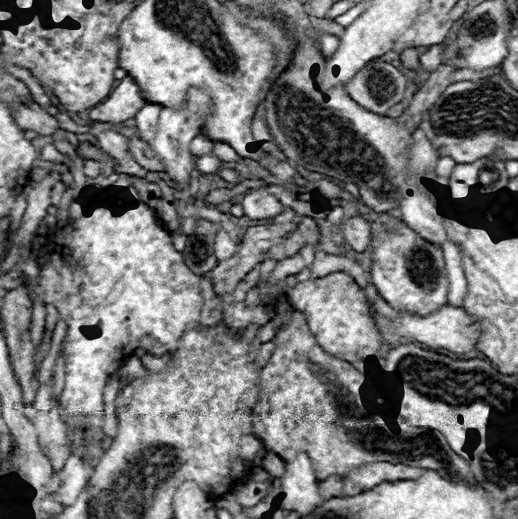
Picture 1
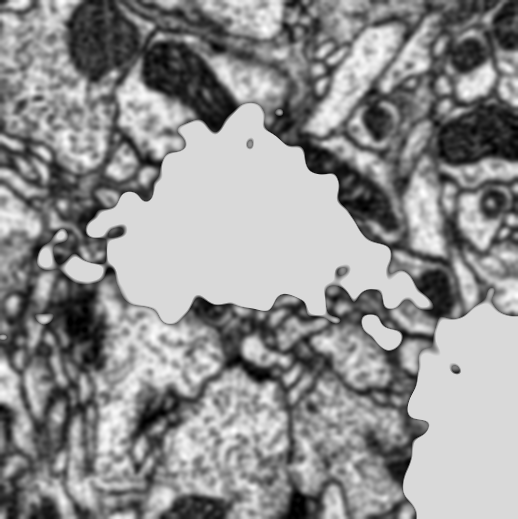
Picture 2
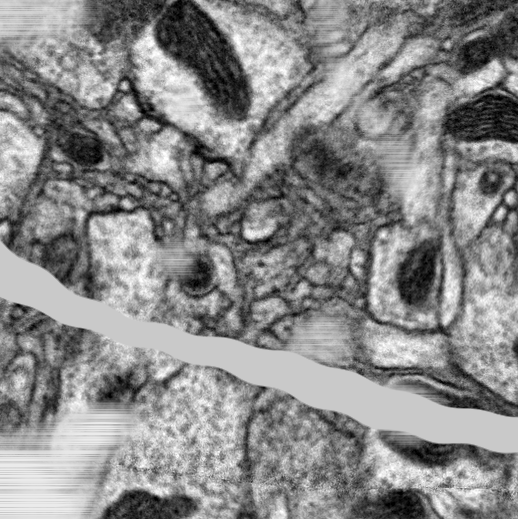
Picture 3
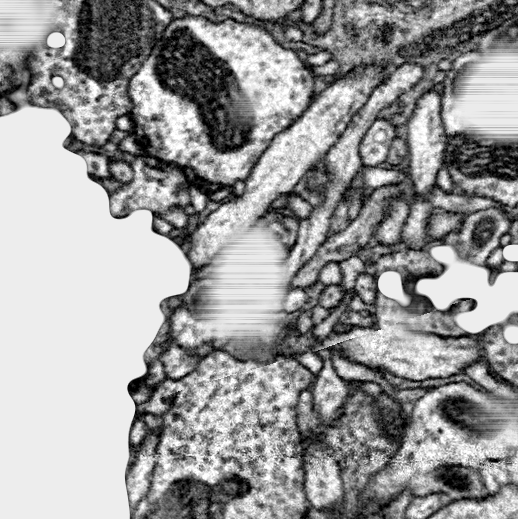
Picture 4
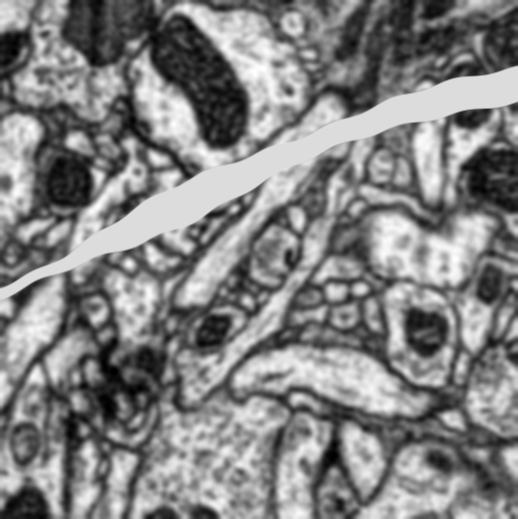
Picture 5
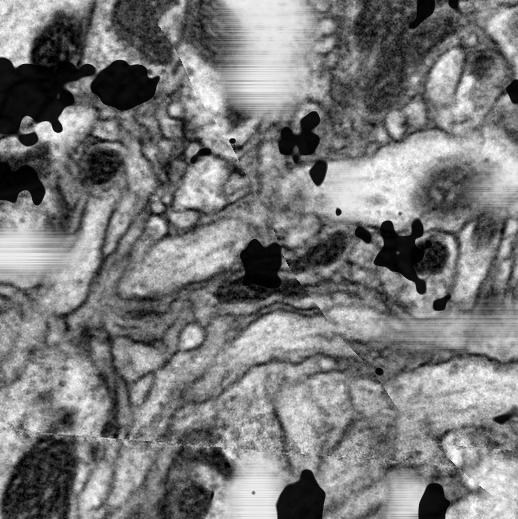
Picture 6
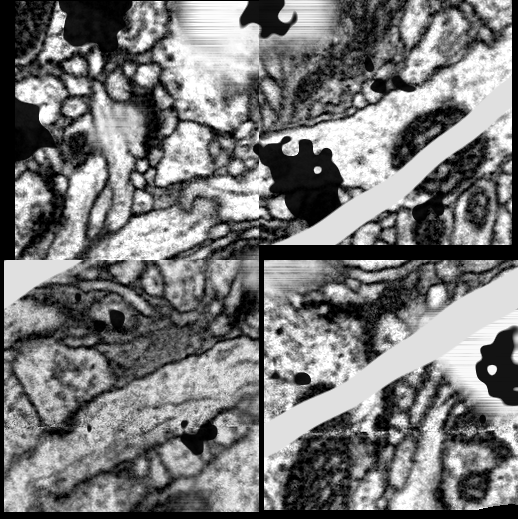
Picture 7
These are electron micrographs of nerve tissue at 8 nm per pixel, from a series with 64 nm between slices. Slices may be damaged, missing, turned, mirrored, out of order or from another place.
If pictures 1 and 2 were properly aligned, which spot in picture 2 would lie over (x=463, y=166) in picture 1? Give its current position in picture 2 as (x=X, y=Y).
(x=468, y=193)

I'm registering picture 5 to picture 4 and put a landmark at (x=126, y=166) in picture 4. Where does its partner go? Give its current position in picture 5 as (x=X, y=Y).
(x=120, y=153)

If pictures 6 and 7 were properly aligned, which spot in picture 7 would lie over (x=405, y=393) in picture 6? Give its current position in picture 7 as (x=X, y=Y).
(x=173, y=384)

